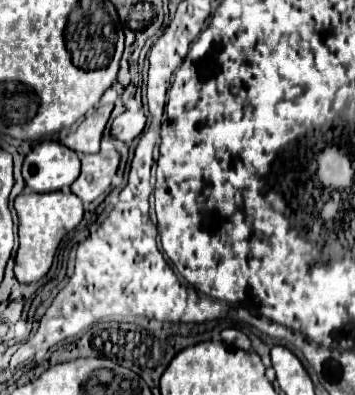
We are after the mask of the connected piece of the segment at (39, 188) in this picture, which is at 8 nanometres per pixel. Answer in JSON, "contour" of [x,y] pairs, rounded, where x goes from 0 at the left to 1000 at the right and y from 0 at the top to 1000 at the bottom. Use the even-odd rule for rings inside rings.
{"contour":[[[155,354],[99,365],[65,410],[65,451],[93,486],[155,486],[189,476],[217,446],[217,385]]]}

